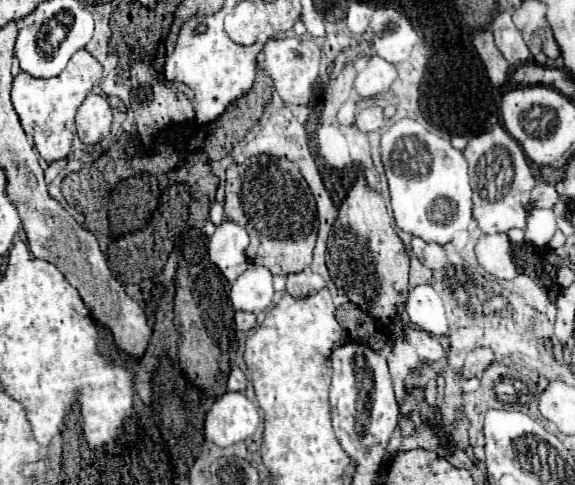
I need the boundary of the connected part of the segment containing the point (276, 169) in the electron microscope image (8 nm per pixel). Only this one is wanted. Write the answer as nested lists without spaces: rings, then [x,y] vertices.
[[[253,155],[243,163],[233,163],[227,169],[227,185],[225,185],[225,215],[229,221],[239,223],[247,229],[251,243],[247,247],[247,257],[257,263],[265,265],[271,273],[299,273],[311,265],[313,249],[319,231],[317,219],[317,205],[313,193],[303,179],[299,167],[289,159],[279,159],[271,155]]]

